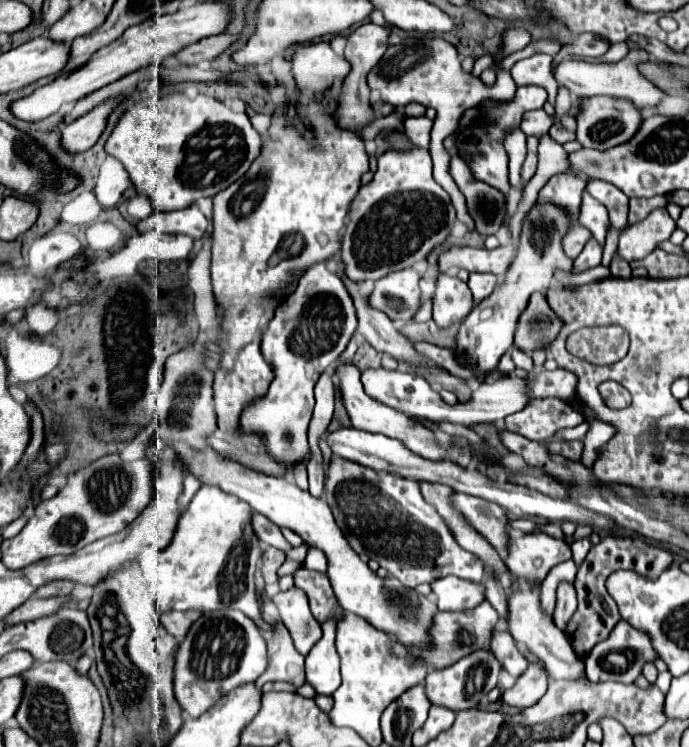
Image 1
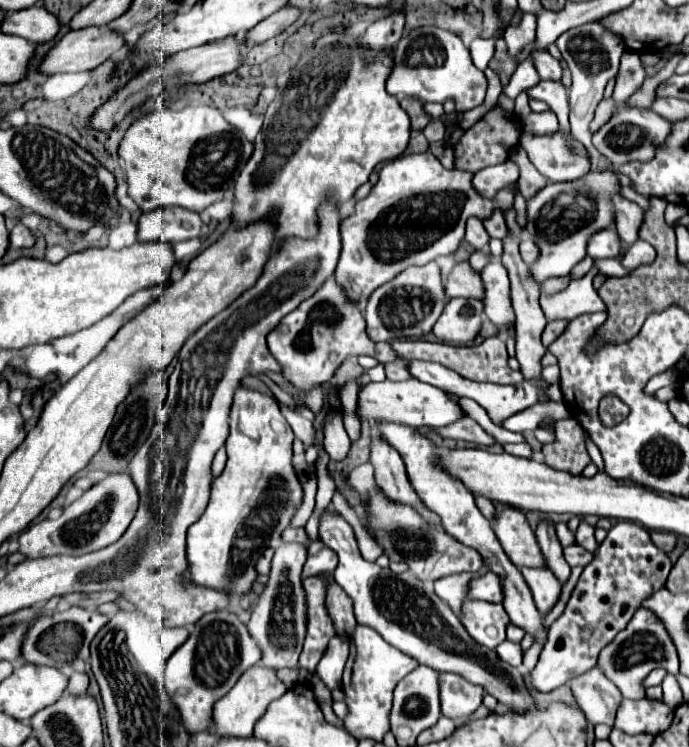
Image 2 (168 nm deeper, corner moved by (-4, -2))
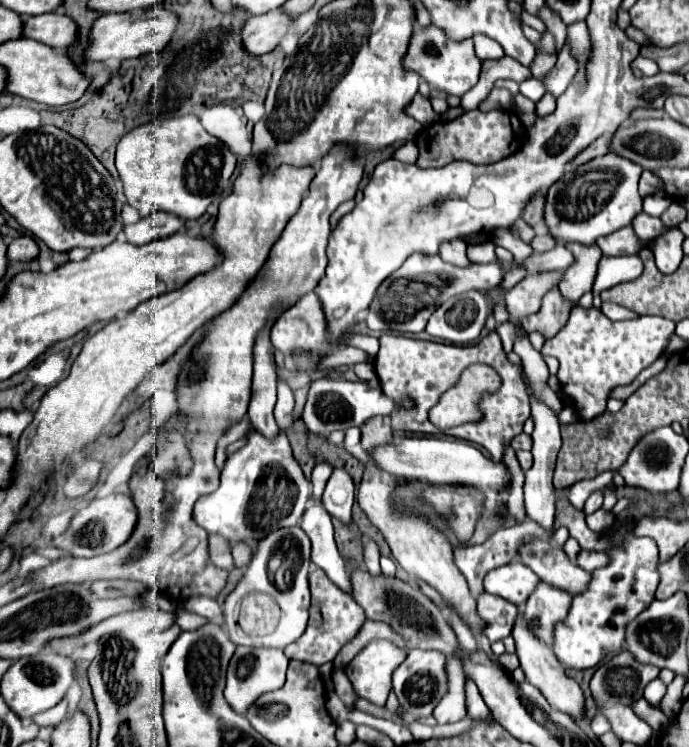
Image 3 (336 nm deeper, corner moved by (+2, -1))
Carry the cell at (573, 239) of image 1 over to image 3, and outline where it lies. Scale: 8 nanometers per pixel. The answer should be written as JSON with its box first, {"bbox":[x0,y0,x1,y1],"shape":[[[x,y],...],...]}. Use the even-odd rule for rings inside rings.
{"bbox":[596,225,644,255],"shape":[[[626,225],[606,237],[600,237],[596,243],[600,245],[604,255],[632,255],[644,245],[644,241],[634,233],[632,225]]]}

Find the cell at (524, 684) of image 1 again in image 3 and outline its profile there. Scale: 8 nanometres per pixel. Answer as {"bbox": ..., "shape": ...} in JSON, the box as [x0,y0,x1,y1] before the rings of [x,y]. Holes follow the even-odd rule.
{"bbox":[554,521,658,669],"shape":[[[632,521],[616,523],[614,533],[624,539],[622,549],[608,551],[610,565],[592,573],[588,589],[574,595],[568,617],[556,625],[554,649],[556,657],[574,669],[598,665],[606,655],[618,653],[624,645],[626,625],[636,619],[654,599],[658,587],[658,547],[650,537],[632,537]]]}

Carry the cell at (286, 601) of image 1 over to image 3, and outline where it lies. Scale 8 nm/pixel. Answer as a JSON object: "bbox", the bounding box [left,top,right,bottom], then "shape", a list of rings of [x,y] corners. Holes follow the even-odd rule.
{"bbox":[284,569,366,665],"shape":[[[322,569],[310,573],[310,591],[312,591],[312,605],[306,631],[292,645],[284,647],[284,655],[288,659],[302,659],[302,661],[312,661],[314,665],[324,665],[328,661],[334,661],[338,651],[356,637],[362,623],[366,621],[366,615],[364,609],[356,605],[354,597],[336,587]]]}

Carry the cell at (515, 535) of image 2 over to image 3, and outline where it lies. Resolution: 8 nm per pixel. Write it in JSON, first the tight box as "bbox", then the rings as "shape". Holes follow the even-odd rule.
{"bbox":[520,539,592,595],"shape":[[[534,539],[520,549],[520,561],[528,565],[544,583],[554,585],[570,595],[584,593],[592,575],[568,559],[562,547],[552,541]]]}

